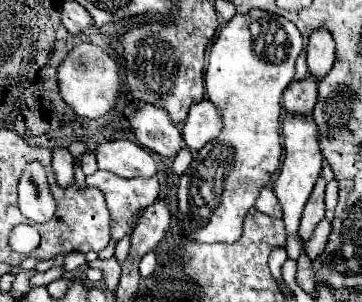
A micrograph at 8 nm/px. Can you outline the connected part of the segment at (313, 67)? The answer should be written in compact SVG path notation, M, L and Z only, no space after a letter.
M318 28L308 38L308 72L322 80L334 64L334 40L326 28Z

